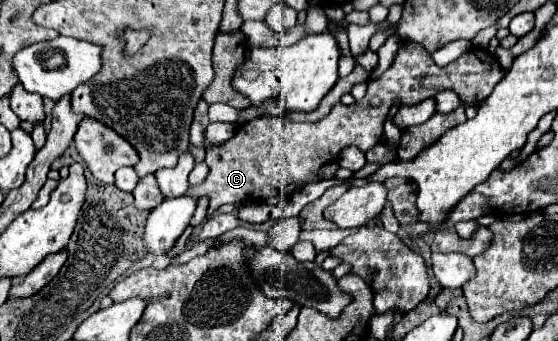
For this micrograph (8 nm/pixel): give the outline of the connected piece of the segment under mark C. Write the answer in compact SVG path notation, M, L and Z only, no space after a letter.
M403 41L393 65L379 79L367 81L367 93L361 101L353 105L337 103L331 113L317 123L293 123L285 117L255 117L247 121L233 139L223 145L207 147L205 161L211 169L209 177L187 193L195 197L207 195L211 199L207 215L225 203L261 201L271 195L289 197L297 185L309 183L321 165L335 163L343 147L355 145L365 153L373 145L382 143L383 121L395 101L399 105L415 105L441 91L455 91L463 103L479 105L503 79L503 69L489 51L477 47L469 51L471 53L463 53L457 61L441 69L423 47Z

